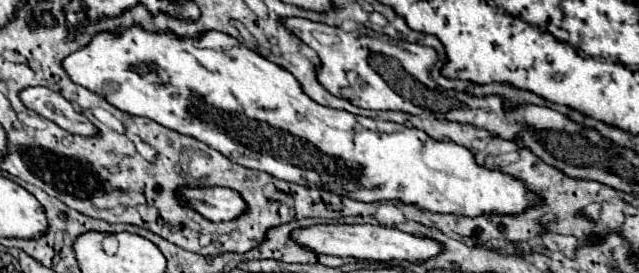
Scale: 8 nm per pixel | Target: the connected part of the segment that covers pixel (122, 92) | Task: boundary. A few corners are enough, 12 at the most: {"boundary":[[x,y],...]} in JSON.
{"boundary":[[220,31],[62,65],[232,163],[464,217],[544,203],[420,129],[316,103]]}

